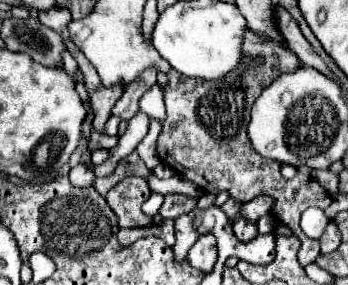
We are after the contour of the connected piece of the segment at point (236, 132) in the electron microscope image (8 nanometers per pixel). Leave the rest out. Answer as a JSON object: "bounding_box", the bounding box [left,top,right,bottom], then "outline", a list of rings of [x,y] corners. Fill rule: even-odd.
{"bounding_box":[158,30,332,266],"outline":[[[248,30],[244,38],[246,52],[240,62],[242,70],[236,70],[222,80],[192,80],[178,74],[176,70],[168,72],[168,86],[164,90],[168,118],[164,120],[162,132],[158,136],[158,156],[162,164],[182,174],[204,192],[228,192],[238,202],[250,202],[258,196],[270,196],[274,200],[272,216],[298,234],[302,242],[298,250],[298,262],[302,266],[308,266],[320,254],[320,242],[308,238],[300,230],[300,216],[310,206],[328,208],[332,198],[308,174],[298,172],[292,180],[286,182],[280,174],[280,164],[262,158],[250,146],[250,138],[246,134],[254,100],[266,86],[270,86],[270,82],[274,82],[274,78],[284,72],[294,72],[300,62],[290,50],[278,46],[276,42],[270,42],[268,38],[260,38],[252,30]]]}

